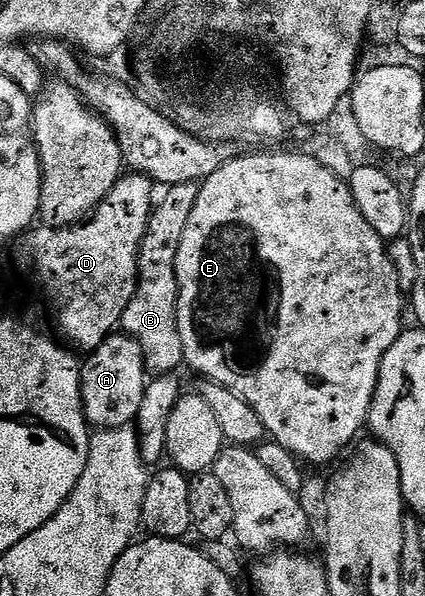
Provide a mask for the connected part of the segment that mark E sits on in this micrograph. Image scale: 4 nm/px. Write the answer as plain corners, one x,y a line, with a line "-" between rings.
309,153
304,154
246,154
235,156
230,161
225,162
216,172
212,172
212,176
208,176
206,181
198,186
198,195
196,196
196,208
192,208
192,216
188,216
188,225
184,227
184,236
180,239
180,252
176,252
176,280
178,281
178,327
180,328
180,344
184,348
184,362
187,367
191,366
196,373
207,382
215,382
224,388
228,388
228,392
232,392
236,396
240,396
240,400
244,400
249,406
256,410
256,416
260,416
260,420
264,420
264,428
267,435
273,441
280,443
289,454
301,460
303,463
311,462
314,466
322,466
325,462
330,462
361,430
367,425
370,416
370,405
374,399
376,392
376,384
378,383
378,373
380,372
380,364
384,360
384,352
388,352
388,348
392,348
392,344
396,344
396,340
402,335
404,323
402,323
402,302
404,306
404,293
397,284
396,272
392,270
391,264
388,262
386,255
387,243
376,232
372,232
372,224
368,224
368,220
364,220
364,216
360,212
360,208
356,208
356,204
352,200
352,192
349,185
345,181
338,179
324,166
318,163

